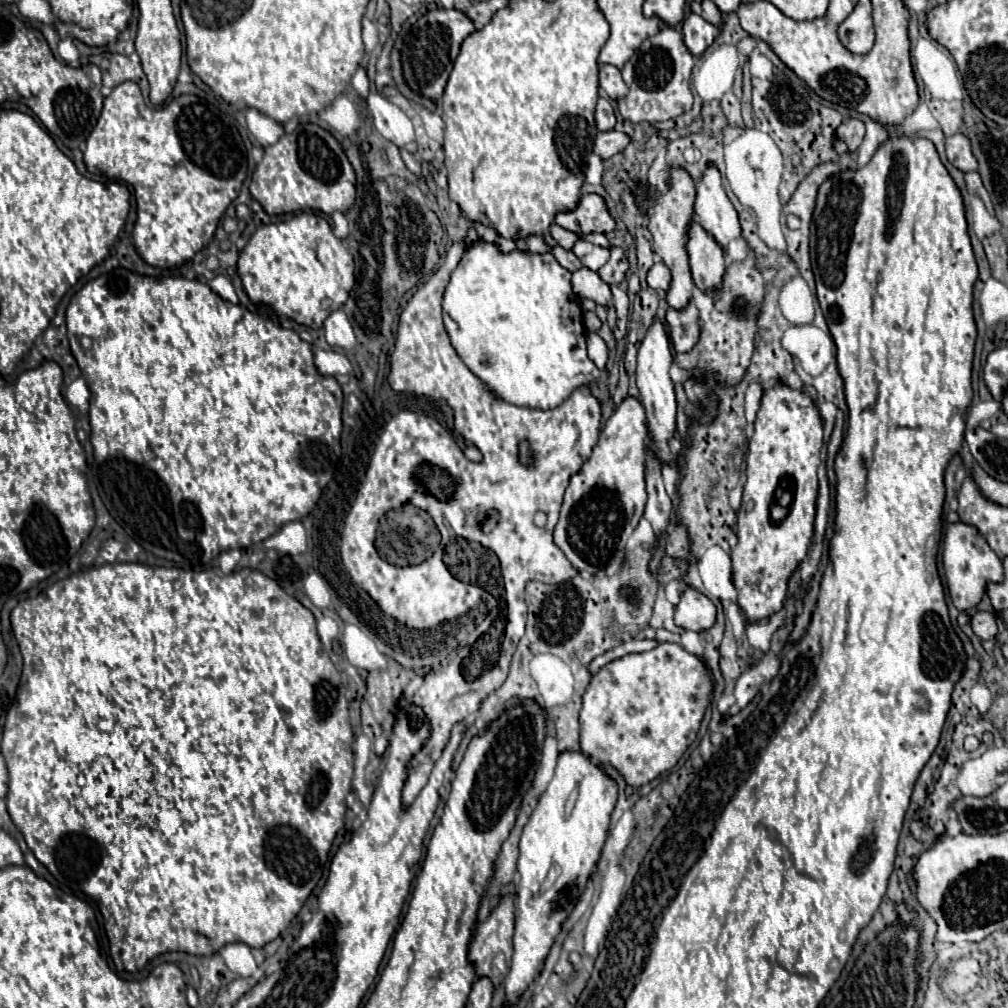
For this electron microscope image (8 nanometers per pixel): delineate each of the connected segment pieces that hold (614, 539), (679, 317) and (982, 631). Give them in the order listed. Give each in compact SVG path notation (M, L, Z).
M626 397L614 415L606 421L600 441L594 447L590 459L582 465L582 471L570 479L570 485L564 495L560 521L554 529L554 543L564 551L568 561L578 571L598 573L606 569L608 561L616 557L618 551L626 549L626 541L634 531L634 509L640 501L646 501L644 489L644 457L646 457L646 415L638 399Z
M690 301L690 305L682 311L668 309L666 321L670 327L670 341L676 349L676 353L686 353L690 351L698 337L700 337L700 327L698 327L698 309Z
M978 611L976 615L972 615L970 625L972 625L974 633L976 633L980 639L992 639L992 637L996 637L996 633L998 633L994 617L992 617L990 613L986 613L986 611Z

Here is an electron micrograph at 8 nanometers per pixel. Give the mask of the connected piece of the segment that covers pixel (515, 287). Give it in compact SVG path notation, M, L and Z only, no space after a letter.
M478 241L476 245L468 247L458 263L458 267L452 271L452 277L450 277L450 283L446 285L446 291L444 291L444 301L442 301L442 309L448 317L444 317L444 325L446 325L446 331L450 335L450 341L456 349L456 353L462 357L462 361L466 363L466 367L476 375L480 377L488 389L498 395L500 399L508 401L508 403L514 403L514 405L522 405L522 407L536 407L536 409L554 409L558 407L576 387L580 385L588 385L592 383L594 379L600 377L600 369L588 359L586 355L586 329L584 329L584 319L582 319L582 307L580 307L580 299L578 295L572 291L572 281L570 281L572 273L568 269L564 269L552 253L530 253L530 251L510 251L510 253L504 253L500 251L494 243L486 243L486 241Z

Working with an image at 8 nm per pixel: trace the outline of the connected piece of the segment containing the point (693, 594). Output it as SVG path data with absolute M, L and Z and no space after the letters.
M688 587L680 597L674 621L676 621L678 627L682 627L686 631L702 633L702 631L714 627L716 607L706 595L702 595L696 589Z

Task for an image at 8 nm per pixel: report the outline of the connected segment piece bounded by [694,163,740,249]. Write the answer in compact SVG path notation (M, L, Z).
M712 163L706 165L700 181L696 181L694 215L694 221L698 221L724 249L728 247L728 241L740 237L736 209L726 197L720 173Z

